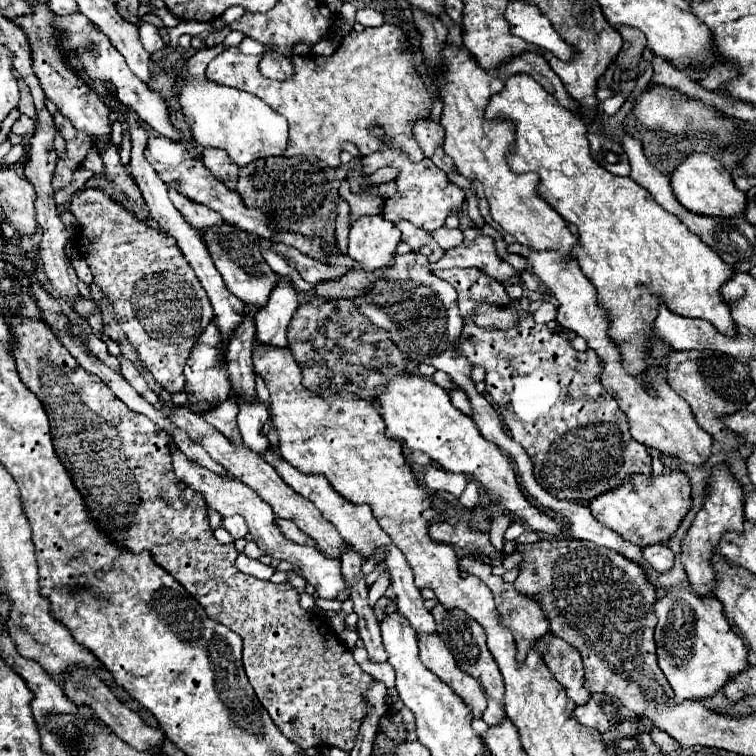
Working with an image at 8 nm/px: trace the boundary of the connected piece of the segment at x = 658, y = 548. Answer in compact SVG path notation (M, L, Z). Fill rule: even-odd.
M658 543L658 545L648 545L642 549L642 555L644 559L658 571L658 573L664 573L672 567L674 563L674 553L664 545L664 543Z

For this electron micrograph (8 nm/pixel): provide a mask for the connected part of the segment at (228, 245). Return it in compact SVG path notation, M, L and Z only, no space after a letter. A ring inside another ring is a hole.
M222 223L222 225L208 229L202 239L204 239L204 243L210 251L210 257L216 265L216 269L220 271L226 287L230 289L230 293L234 293L240 301L244 301L248 305L256 305L256 307L266 305L268 295L270 295L278 275L268 267L260 249L248 239L248 233L244 233L242 229L236 229L234 225Z

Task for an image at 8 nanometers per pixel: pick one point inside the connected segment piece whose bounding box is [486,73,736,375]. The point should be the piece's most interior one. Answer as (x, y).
(635, 253)

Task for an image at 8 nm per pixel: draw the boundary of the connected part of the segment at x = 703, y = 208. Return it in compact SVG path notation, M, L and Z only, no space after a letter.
M690 153L670 173L670 185L676 199L690 211L712 217L734 217L744 211L744 193L732 183L730 173L708 153Z

